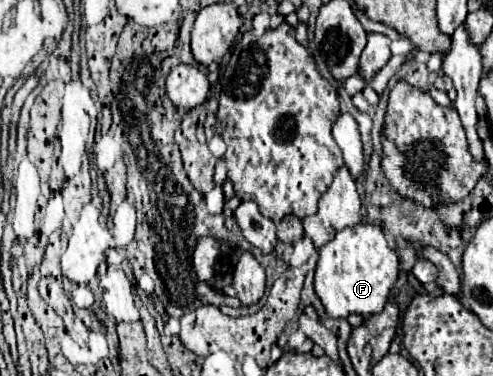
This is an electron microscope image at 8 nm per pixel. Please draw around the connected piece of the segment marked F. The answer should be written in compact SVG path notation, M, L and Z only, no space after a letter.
M356 224L340 230L332 242L320 248L314 290L330 318L346 318L350 314L370 316L384 310L390 290L398 280L398 256L388 246L386 236L374 224Z

